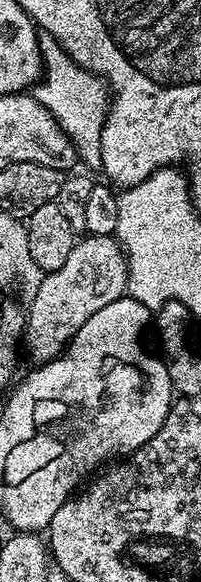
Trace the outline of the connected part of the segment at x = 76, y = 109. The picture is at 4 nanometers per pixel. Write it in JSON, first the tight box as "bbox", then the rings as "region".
{"bbox":[35,33,111,168],"region":[[[46,33],[39,37],[43,73],[35,87],[35,97],[43,108],[55,116],[55,120],[65,130],[65,135],[73,142],[77,157],[82,163],[90,162],[94,168],[101,165],[101,133],[105,117],[109,115],[111,91],[102,75],[84,70],[62,48],[54,38]]]}

